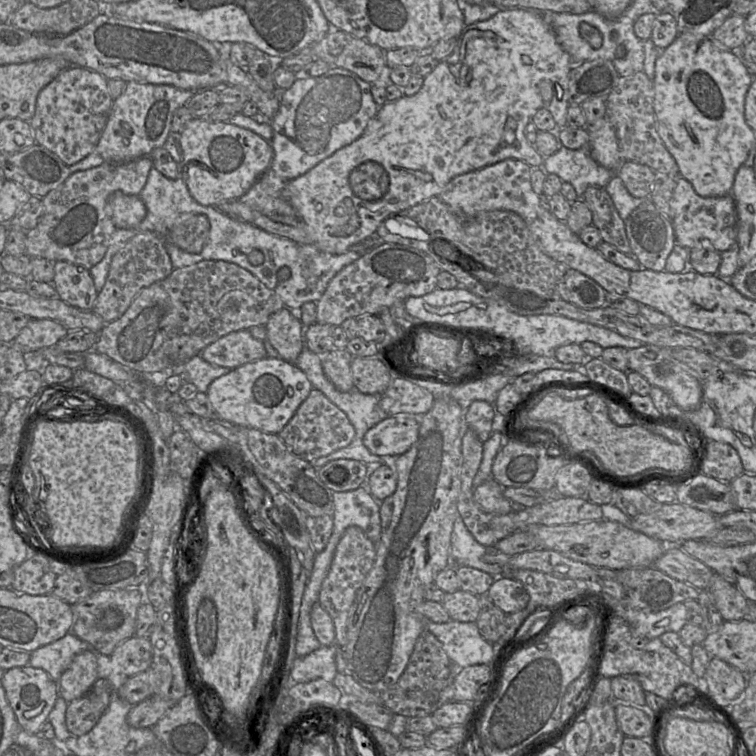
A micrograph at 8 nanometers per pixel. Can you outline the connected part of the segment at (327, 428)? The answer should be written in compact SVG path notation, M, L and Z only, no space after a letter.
M313 388L278 436L294 455L305 461L313 462L347 447L355 437L355 429L342 410L321 391Z

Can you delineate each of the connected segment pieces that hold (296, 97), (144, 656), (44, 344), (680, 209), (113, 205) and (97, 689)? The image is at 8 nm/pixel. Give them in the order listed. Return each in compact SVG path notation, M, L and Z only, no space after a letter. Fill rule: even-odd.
M332 67L321 76L299 76L293 85L280 92L280 107L271 122L259 123L239 113L229 119L271 142L274 157L270 168L281 178L293 180L358 139L379 107L371 94L372 84L355 73Z
M134 635L119 644L110 657L128 678L144 672L151 666L153 658L150 639Z
M51 319L30 320L12 344L24 355L34 355L54 347L67 332L67 328Z
M678 177L670 200L670 207L670 220L676 244L688 250L702 244L711 244L720 253L736 246L738 218L732 194L722 197L701 197L687 180Z
M115 192L110 198L110 217L117 229L136 228L147 213L139 196Z
M98 678L85 695L68 704L66 726L72 736L82 736L98 723L109 706L111 692L110 682Z

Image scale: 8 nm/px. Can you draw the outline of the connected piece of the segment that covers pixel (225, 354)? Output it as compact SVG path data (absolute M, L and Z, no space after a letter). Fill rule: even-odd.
M248 330L231 332L205 347L199 354L205 361L219 367L235 369L267 357L264 343L252 337Z

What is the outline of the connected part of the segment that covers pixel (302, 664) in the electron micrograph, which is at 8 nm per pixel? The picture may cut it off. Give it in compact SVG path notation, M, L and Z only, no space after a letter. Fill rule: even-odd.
M321 646L304 656L297 657L290 671L294 683L307 683L317 679L332 682L337 674L336 646Z

